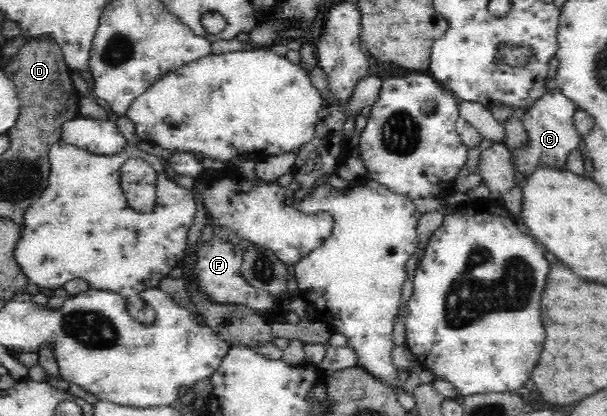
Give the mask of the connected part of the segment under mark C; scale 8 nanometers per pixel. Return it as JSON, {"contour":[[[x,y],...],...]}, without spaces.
{"contour":[[[560,88],[546,90],[534,105],[525,110],[521,121],[524,130],[528,132],[528,143],[523,148],[516,148],[511,153],[512,163],[522,175],[532,175],[543,164],[554,169],[563,169],[568,155],[580,145],[583,137],[578,134],[574,124],[574,114],[577,112],[576,104]]]}

